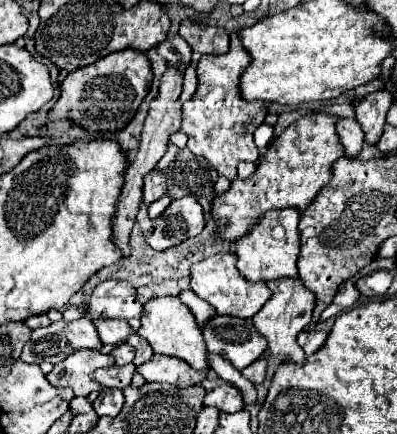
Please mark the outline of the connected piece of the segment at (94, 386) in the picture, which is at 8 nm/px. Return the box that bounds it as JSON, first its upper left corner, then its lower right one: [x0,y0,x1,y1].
[46,349,114,397]

